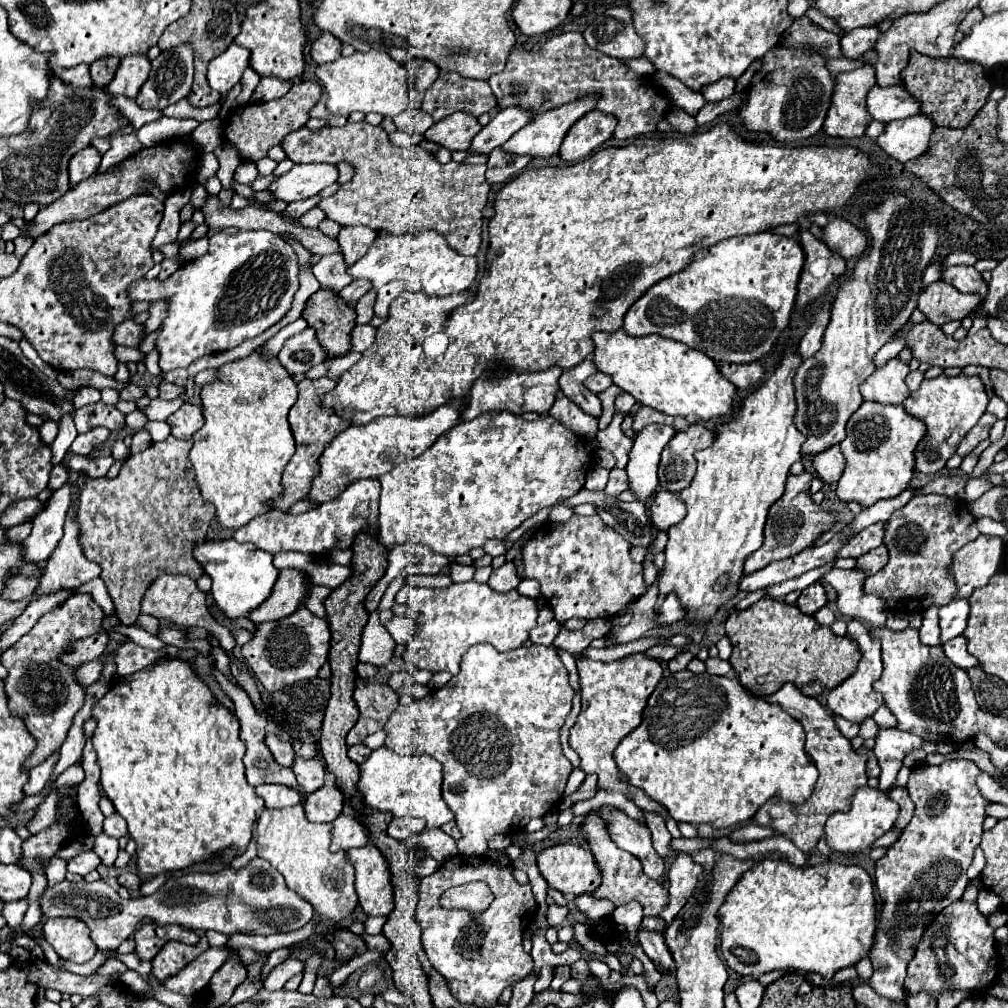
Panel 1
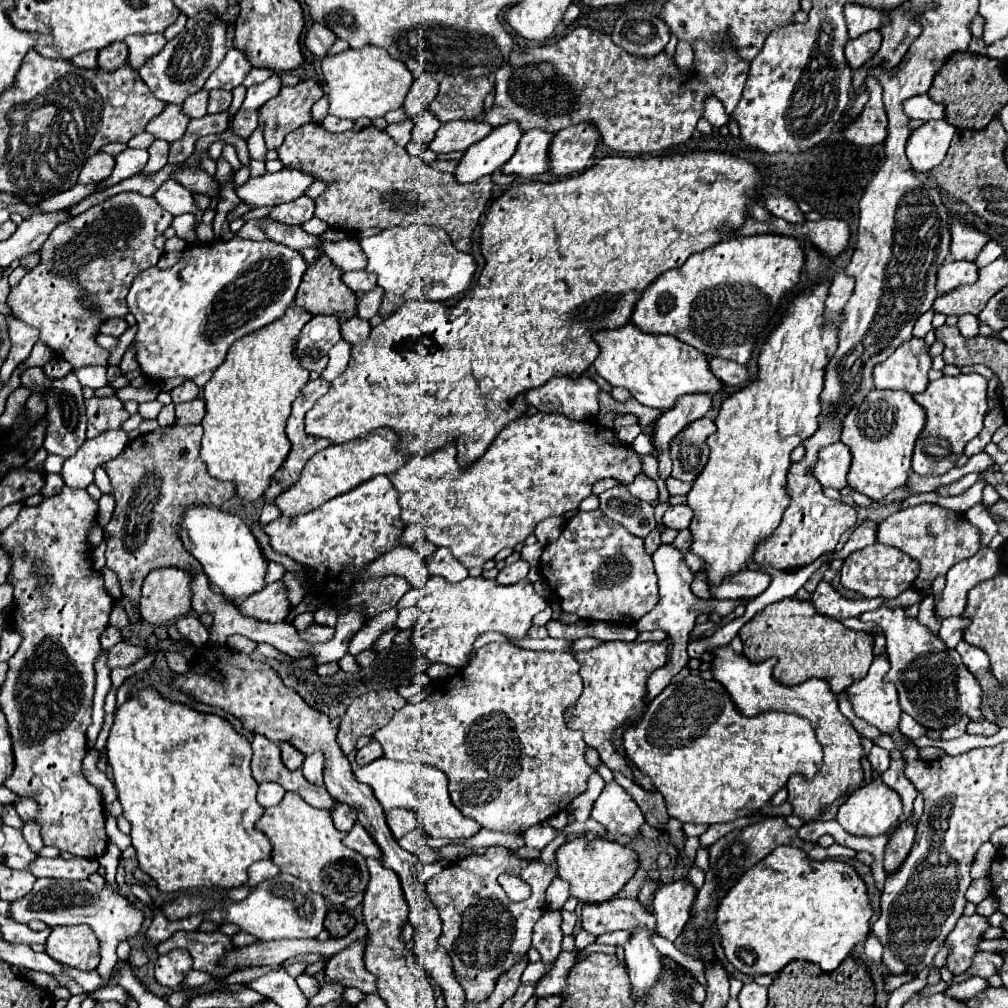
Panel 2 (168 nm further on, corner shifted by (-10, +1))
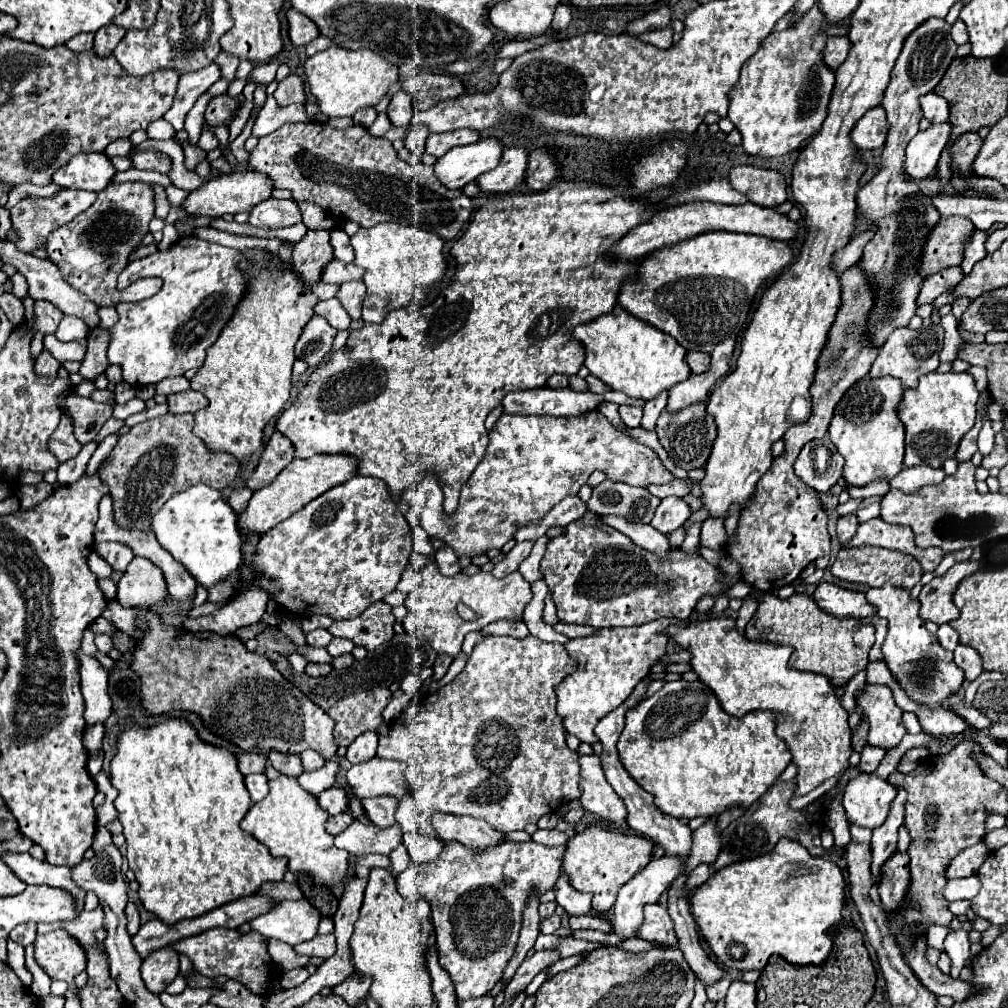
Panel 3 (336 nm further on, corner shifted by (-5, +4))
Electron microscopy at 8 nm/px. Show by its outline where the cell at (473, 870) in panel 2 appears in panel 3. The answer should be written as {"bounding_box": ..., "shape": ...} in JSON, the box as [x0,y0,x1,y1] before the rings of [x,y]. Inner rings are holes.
{"bounding_box":[417,841,565,1001],"shape":[[[535,841],[529,843],[503,843],[499,847],[491,847],[481,855],[475,855],[461,843],[445,843],[441,855],[435,861],[423,863],[417,867],[417,881],[421,895],[431,903],[431,921],[437,939],[437,953],[439,965],[449,973],[455,985],[455,993],[459,1001],[477,999],[487,995],[503,977],[503,971],[509,959],[515,953],[523,909],[531,893],[545,893],[553,889],[559,867],[555,861],[561,861],[565,853],[565,845],[561,847],[547,847]]]}

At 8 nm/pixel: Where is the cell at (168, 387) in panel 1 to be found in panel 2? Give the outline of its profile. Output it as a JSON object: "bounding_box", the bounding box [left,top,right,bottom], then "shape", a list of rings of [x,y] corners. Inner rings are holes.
{"bounding_box":[170,382,200,404],"shape":[[[184,382],[182,386],[176,386],[170,394],[172,394],[172,402],[174,404],[182,404],[182,402],[192,402],[198,398],[200,388],[194,382]]]}

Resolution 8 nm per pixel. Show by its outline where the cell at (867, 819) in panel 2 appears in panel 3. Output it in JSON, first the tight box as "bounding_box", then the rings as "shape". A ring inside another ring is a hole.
{"bounding_box":[843,773,897,829],"shape":[[[859,773],[845,787],[843,807],[853,823],[875,829],[885,823],[895,795],[897,789],[885,779],[875,773]]]}

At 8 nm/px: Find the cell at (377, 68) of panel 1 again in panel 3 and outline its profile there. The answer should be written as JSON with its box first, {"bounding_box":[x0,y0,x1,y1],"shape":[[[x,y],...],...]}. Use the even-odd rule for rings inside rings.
{"bounding_box":[303,45,399,117],"shape":[[[331,45],[325,51],[315,53],[303,63],[305,81],[319,103],[319,111],[327,117],[353,117],[361,107],[373,107],[377,101],[389,93],[389,87],[399,81],[397,65],[389,63],[385,57],[369,51],[349,51],[339,45]]]}

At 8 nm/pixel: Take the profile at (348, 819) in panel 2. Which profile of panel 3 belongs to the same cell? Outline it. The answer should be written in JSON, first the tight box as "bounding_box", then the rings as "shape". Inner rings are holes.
{"bounding_box":[325,813,353,835],"shape":[[[341,813],[341,815],[329,817],[327,823],[325,823],[325,829],[327,829],[327,833],[331,833],[331,835],[339,835],[343,829],[349,827],[349,823],[353,823],[351,813]]]}

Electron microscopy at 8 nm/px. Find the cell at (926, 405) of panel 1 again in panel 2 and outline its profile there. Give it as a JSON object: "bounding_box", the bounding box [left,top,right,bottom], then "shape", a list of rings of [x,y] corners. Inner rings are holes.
{"bounding_box":[912,374,988,476],"shape":[[[980,374],[942,376],[930,382],[924,392],[914,396],[914,400],[926,410],[926,428],[916,440],[912,470],[920,476],[942,476],[956,466],[956,460],[964,454],[966,442],[982,430],[982,420],[988,412],[986,378]]]}

